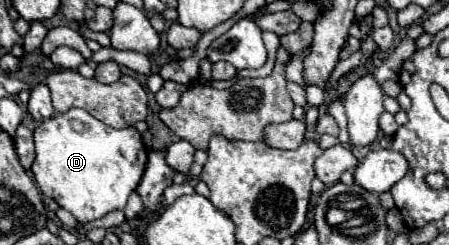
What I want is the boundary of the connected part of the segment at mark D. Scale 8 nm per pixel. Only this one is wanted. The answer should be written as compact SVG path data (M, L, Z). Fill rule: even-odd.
M69 109L43 121L33 137L37 157L31 171L41 193L55 199L79 223L89 223L101 219L109 211L123 209L147 165L145 145L135 127L107 127L85 109ZM141 151L143 159L139 159Z

